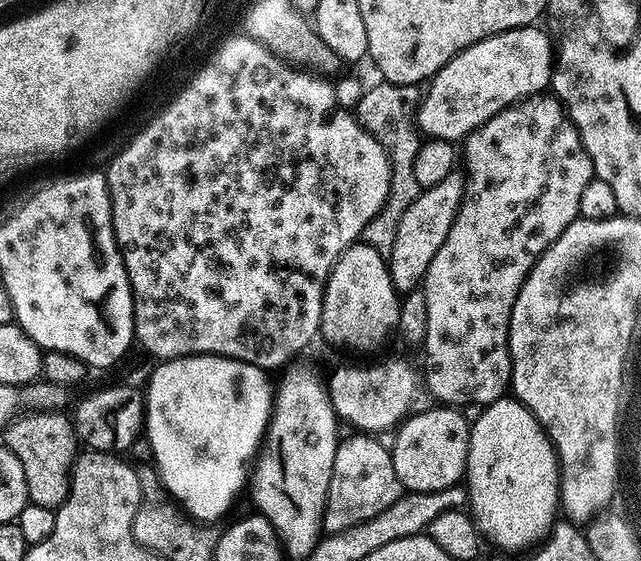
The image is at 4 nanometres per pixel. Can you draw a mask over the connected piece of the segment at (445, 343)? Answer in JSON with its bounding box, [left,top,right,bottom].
[422,94,594,406]

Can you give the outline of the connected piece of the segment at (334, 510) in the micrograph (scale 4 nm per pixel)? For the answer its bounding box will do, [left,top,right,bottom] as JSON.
[324,434,405,534]

